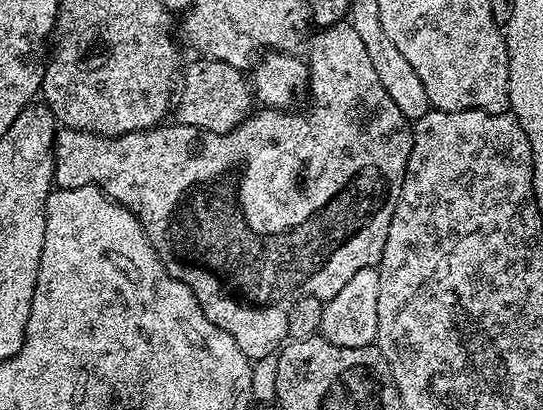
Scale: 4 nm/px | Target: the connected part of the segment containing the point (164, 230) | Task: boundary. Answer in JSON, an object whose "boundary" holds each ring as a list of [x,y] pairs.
{"boundary":[[[343,21],[334,24],[332,27],[325,27],[315,32],[317,35],[312,40],[307,40],[308,55],[306,54],[306,62],[309,71],[307,94],[312,94],[312,104],[308,107],[308,112],[303,115],[297,109],[281,109],[278,107],[261,106],[259,109],[253,110],[247,119],[244,119],[234,129],[230,129],[226,133],[214,133],[213,131],[204,131],[201,127],[185,127],[183,125],[175,125],[176,127],[168,127],[169,125],[161,125],[151,127],[149,131],[135,131],[134,133],[126,133],[125,135],[95,135],[89,131],[75,131],[69,127],[60,127],[56,132],[56,148],[54,149],[54,161],[56,162],[56,177],[54,180],[57,188],[69,187],[70,189],[78,189],[79,187],[94,186],[100,191],[104,191],[113,199],[115,203],[121,203],[130,213],[134,213],[134,217],[142,225],[142,229],[146,233],[146,237],[150,241],[150,245],[154,245],[154,249],[158,253],[158,257],[162,261],[162,265],[170,273],[170,277],[174,277],[178,281],[182,281],[182,285],[186,285],[190,289],[190,293],[194,293],[194,297],[198,297],[198,305],[202,305],[202,313],[206,313],[206,317],[210,317],[210,321],[214,321],[214,325],[218,325],[218,329],[222,329],[226,333],[230,333],[230,337],[234,337],[234,341],[238,345],[238,349],[242,349],[242,353],[250,361],[256,359],[264,359],[275,356],[279,352],[282,344],[288,339],[288,320],[286,318],[286,308],[294,299],[302,297],[314,297],[321,301],[327,301],[342,290],[342,285],[346,285],[346,281],[350,281],[350,277],[354,277],[354,273],[358,273],[358,269],[366,269],[367,267],[376,267],[382,257],[382,249],[386,245],[386,233],[390,233],[390,221],[394,217],[394,205],[398,205],[398,197],[402,193],[402,181],[406,173],[406,165],[410,157],[410,149],[412,148],[412,128],[410,121],[402,113],[402,109],[398,109],[398,105],[394,105],[394,101],[390,101],[390,93],[386,93],[382,81],[378,81],[378,72],[374,70],[374,61],[370,61],[370,57],[366,54],[366,49],[362,45],[358,33],[354,33],[351,23]]]}

